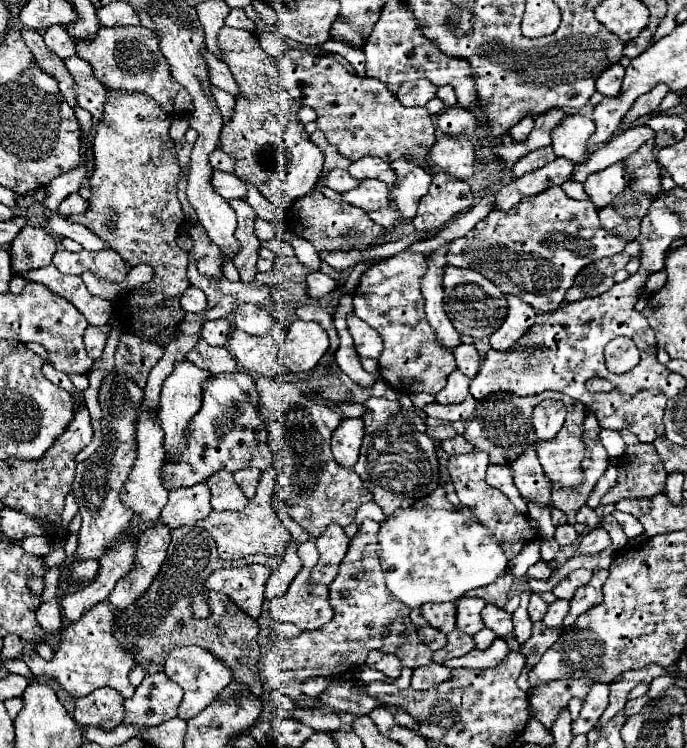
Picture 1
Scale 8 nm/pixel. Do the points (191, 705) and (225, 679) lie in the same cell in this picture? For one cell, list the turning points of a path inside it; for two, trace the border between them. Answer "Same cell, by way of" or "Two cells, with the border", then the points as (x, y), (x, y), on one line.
Same cell, by way of (204, 692)

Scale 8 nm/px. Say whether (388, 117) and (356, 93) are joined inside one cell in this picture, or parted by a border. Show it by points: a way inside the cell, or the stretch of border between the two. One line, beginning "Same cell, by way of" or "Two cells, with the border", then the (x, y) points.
Same cell, by way of (370, 112)

